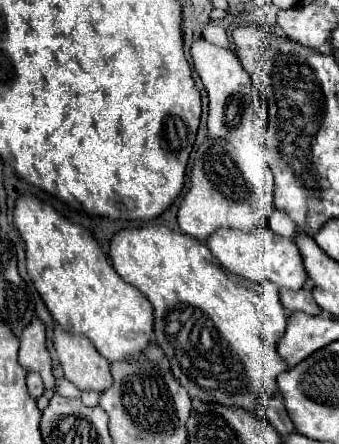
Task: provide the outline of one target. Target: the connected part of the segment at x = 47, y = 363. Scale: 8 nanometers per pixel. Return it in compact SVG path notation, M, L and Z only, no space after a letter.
M33 320L23 330L17 360L27 372L37 372L43 378L45 388L53 390L55 378L51 374L51 358L45 348L45 326L39 320Z

